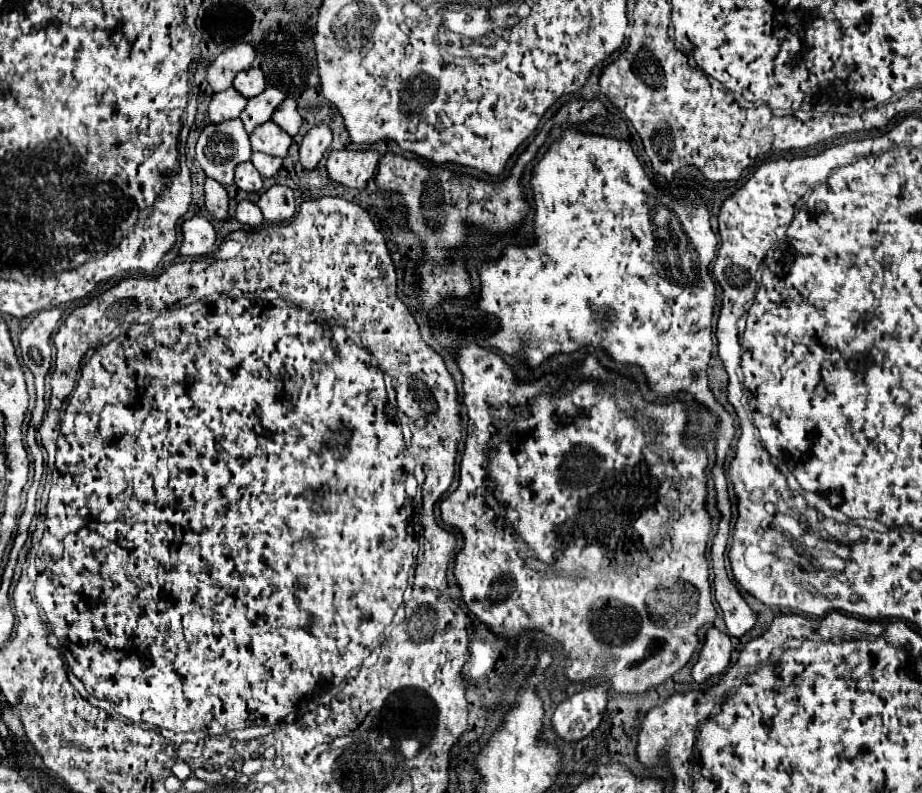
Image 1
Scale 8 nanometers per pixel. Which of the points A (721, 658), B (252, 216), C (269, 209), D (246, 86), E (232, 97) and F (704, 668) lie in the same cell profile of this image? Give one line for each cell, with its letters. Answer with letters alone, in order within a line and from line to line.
A F
B
C
D
E

